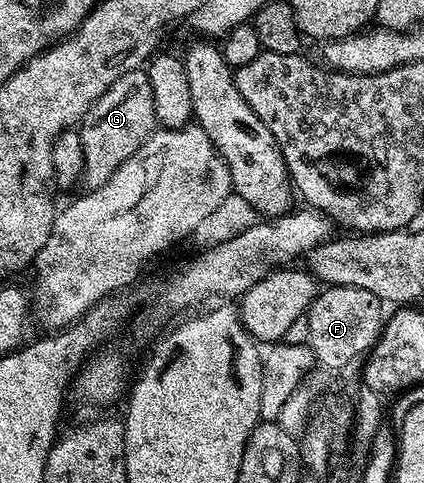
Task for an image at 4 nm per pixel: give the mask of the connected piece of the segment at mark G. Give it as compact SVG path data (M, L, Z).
M136 71L121 75L101 99L91 105L91 110L83 116L78 126L81 135L81 147L85 147L85 168L81 178L88 190L104 185L133 155L151 138L157 128L155 108L153 107L153 87L149 83L146 72Z

